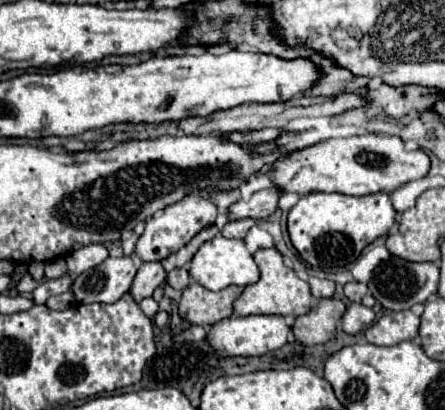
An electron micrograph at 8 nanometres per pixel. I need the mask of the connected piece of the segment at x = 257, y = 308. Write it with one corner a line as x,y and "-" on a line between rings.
259,249
253,255
255,263
259,265
261,277
257,283
247,285
243,289
243,293
235,299
233,309
237,315
281,315
281,317
289,317
289,315
305,315
311,307
311,291
309,291
309,283
301,281
293,269
289,269
283,263
283,255
277,249

